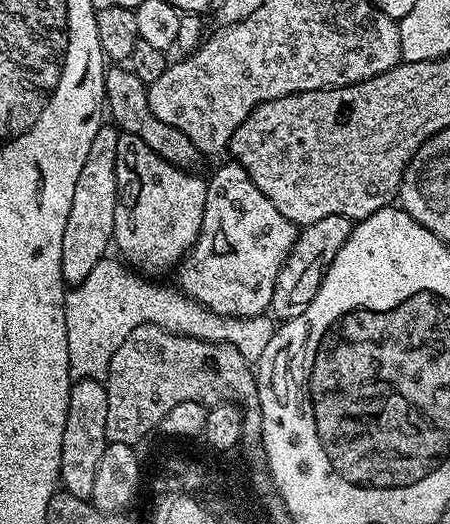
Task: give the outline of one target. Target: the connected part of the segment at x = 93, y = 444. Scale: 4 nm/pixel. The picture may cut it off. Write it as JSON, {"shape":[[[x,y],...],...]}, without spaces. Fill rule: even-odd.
{"shape":[[[92,377],[77,378],[71,384],[68,415],[64,423],[64,443],[60,447],[60,485],[63,490],[77,497],[89,499],[96,479],[96,466],[108,444],[108,395],[101,380]]]}

